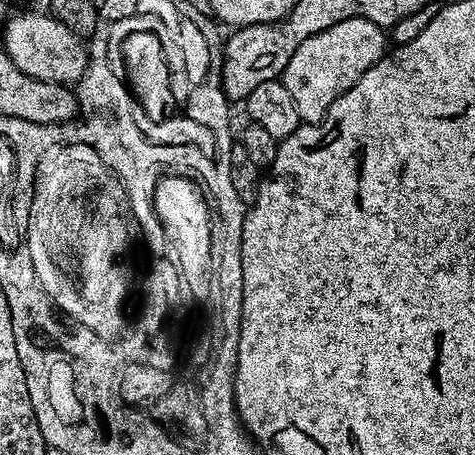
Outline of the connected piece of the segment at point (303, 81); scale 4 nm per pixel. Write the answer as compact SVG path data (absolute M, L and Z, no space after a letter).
M350 18L330 26L330 30L306 38L306 42L294 50L290 62L284 67L282 82L286 90L290 90L290 98L294 98L294 106L303 123L317 124L323 120L332 103L346 94L370 66L377 64L386 54L384 36L385 29L374 22L366 18Z

